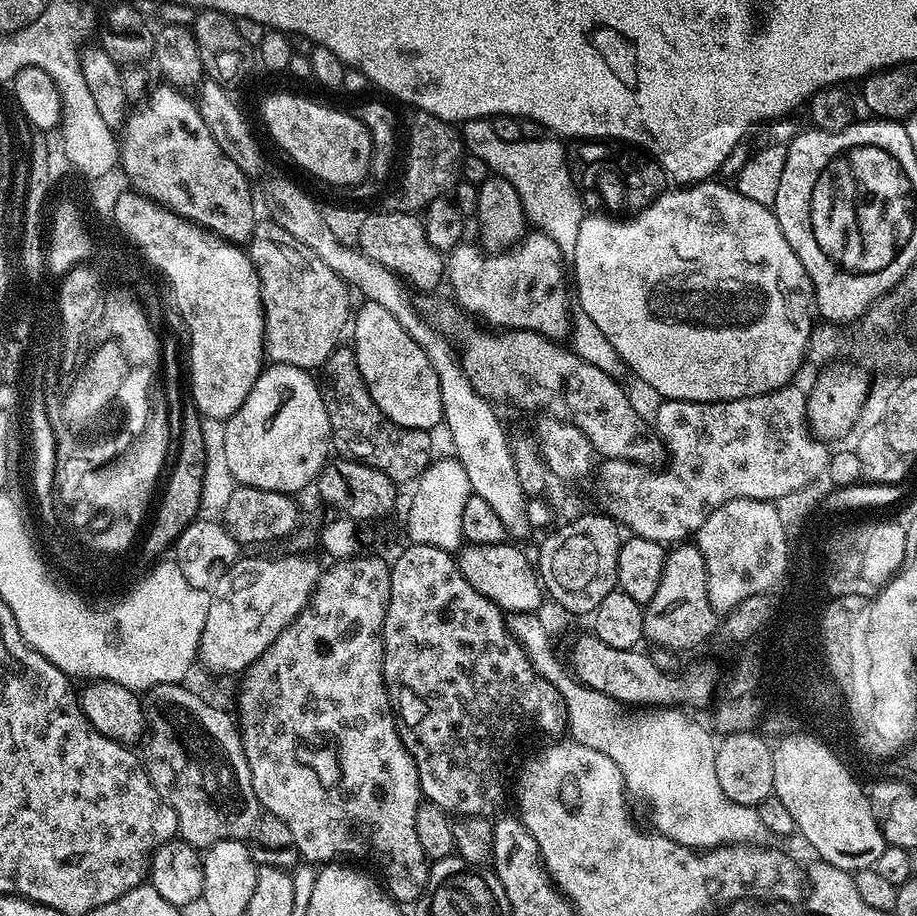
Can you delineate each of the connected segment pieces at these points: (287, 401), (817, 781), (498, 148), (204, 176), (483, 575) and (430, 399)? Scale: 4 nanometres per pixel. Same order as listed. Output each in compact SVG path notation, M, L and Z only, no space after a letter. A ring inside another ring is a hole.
M272 364L265 367L254 382L246 402L225 423L225 452L229 472L237 485L271 492L297 494L311 485L330 459L332 427L326 414L326 402L311 371L298 366Z
M788 740L773 758L773 793L790 810L797 833L804 835L815 855L851 874L876 865L886 845L872 813L869 793L862 785L844 776L845 772L830 762L827 750L812 740Z
M488 118L463 121L462 139L471 155L482 158L488 169L506 178L506 182L518 190L527 223L554 238L565 258L571 258L574 246L578 246L578 230L582 230L586 211L581 189L576 188L576 180L568 169L570 156L566 148L560 145L563 143L556 138L502 142L502 138L494 134L494 126Z
M168 82L161 83L129 111L124 122L124 137L118 140L119 165L127 183L191 224L243 245L251 240L258 223L250 177L214 142L210 126L202 122L197 101Z
M512 542L503 544L468 544L458 553L460 572L491 604L496 604L505 613L536 612L539 604L546 600L546 593L541 585L537 569L528 561L528 556Z
M364 302L362 304L361 308L358 309L359 307L357 307L354 312L354 323L350 328L350 336L352 332L352 341L350 341L350 344L356 353L358 370L362 374L362 378L370 390L370 398L374 398L374 402L378 406L378 410L382 410L382 414L386 414L386 418L390 418L398 426L406 426L407 428L423 428L425 430L435 429L435 424L439 425L441 421L443 421L444 411L442 410L442 390L438 390L438 374L434 374L434 366L430 366L430 358L426 358L426 354L422 350L422 346L418 346L418 342L414 342L414 338L402 328L397 318L394 318L394 316L386 310L385 306L380 306L371 302Z

